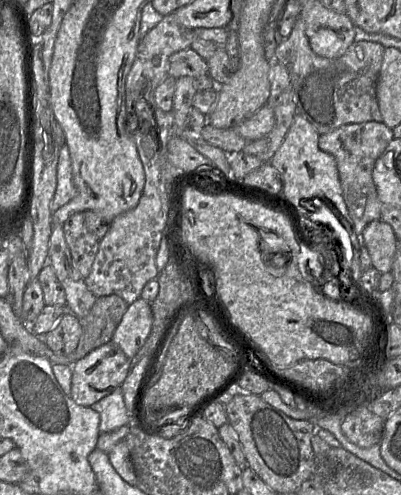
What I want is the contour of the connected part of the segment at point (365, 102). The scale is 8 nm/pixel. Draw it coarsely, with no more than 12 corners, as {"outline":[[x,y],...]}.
{"outline":[[304,19],[275,50],[296,113],[320,135],[383,122],[385,47],[312,50]]}

